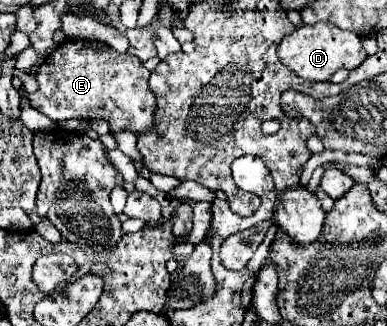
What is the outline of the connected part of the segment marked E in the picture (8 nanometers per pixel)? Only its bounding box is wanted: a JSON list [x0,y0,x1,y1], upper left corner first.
[30,39,154,133]

